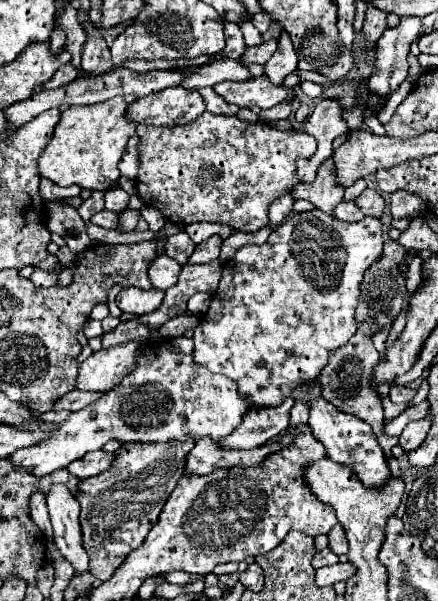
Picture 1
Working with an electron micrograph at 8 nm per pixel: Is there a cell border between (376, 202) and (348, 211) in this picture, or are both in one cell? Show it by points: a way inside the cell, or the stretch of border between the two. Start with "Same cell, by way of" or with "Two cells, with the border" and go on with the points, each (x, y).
Two cells, with the border (354, 201), (360, 207), (360, 210), (365, 214), (365, 216)

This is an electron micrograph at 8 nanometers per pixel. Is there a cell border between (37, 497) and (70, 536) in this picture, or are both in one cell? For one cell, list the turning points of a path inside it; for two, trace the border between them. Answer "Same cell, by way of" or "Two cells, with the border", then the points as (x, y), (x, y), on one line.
Two cells, with the border (45, 493), (47, 507), (49, 510), (49, 519), (51, 520), (53, 530), (52, 538)

